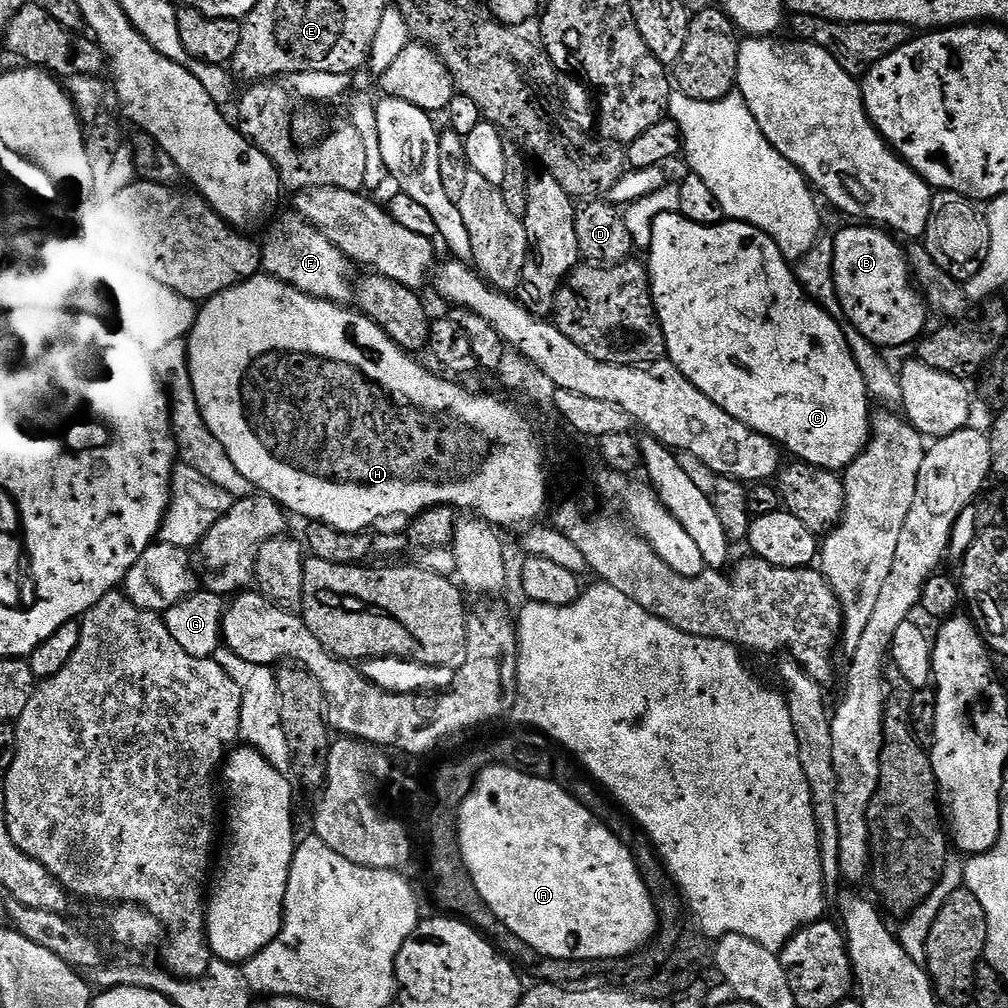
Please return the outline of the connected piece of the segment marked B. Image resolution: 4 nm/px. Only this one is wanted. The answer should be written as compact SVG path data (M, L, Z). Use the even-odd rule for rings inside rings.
M864 226L868 228L844 228L840 233L832 236L834 242L834 286L838 290L838 302L844 311L844 320L854 326L854 330L858 330L858 334L862 334L862 338L870 338L870 342L874 342L877 348L881 350L889 350L888 348L904 348L915 345L921 336L925 335L926 329L929 327L928 315L930 309L922 295L921 289L914 283L912 270L908 266L908 258L905 249L896 245L897 237L889 234L880 226Z

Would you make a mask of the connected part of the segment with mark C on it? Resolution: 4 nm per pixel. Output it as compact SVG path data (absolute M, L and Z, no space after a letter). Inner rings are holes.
M679 212L660 213L653 220L653 240L646 251L646 257L652 301L668 347L667 359L671 360L677 370L699 392L706 394L706 398L710 398L718 406L722 406L722 410L726 410L730 418L738 418L738 422L750 426L752 432L770 438L787 455L788 452L792 455L789 457L797 461L839 473L860 456L870 435L870 397L866 390L866 382L862 378L862 370L858 370L858 362L854 362L854 354L850 354L850 346L840 329L841 321L830 318L830 314L826 314L822 306L818 306L806 295L796 280L793 265L784 257L782 250L778 250L774 238L770 238L754 226L744 224L741 220L725 219L719 224L695 224Z

